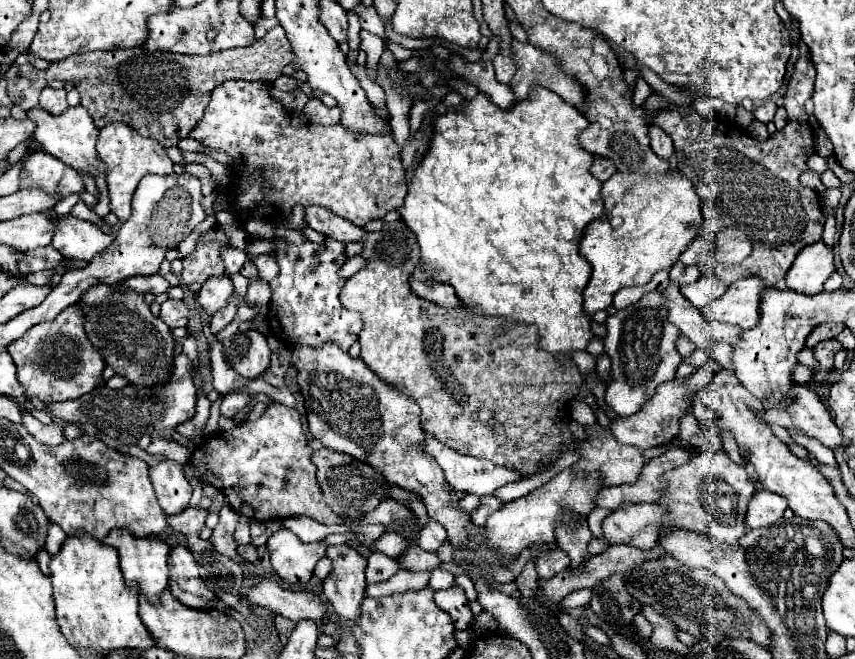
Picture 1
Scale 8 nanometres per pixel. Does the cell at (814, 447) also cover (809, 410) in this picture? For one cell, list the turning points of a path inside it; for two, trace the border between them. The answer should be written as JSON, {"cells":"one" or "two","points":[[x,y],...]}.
{"cells":"two","points":[[788,430],[795,429],[800,431],[802,435],[817,439],[824,447],[828,447],[828,449],[832,449],[835,452]]}

